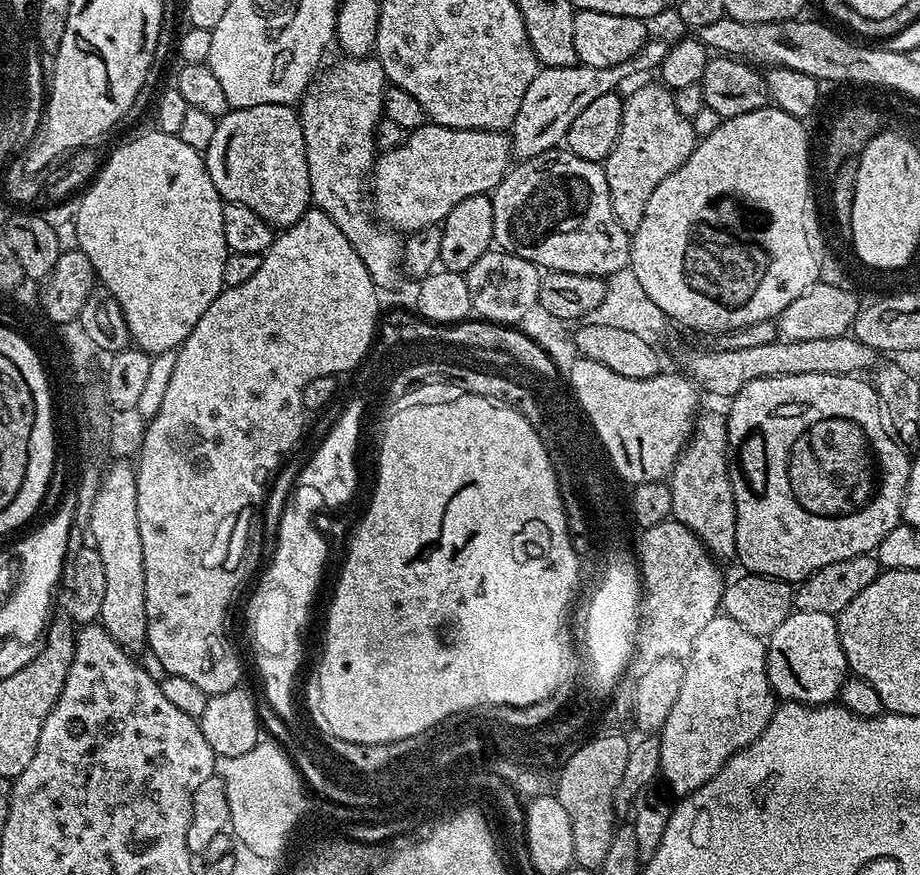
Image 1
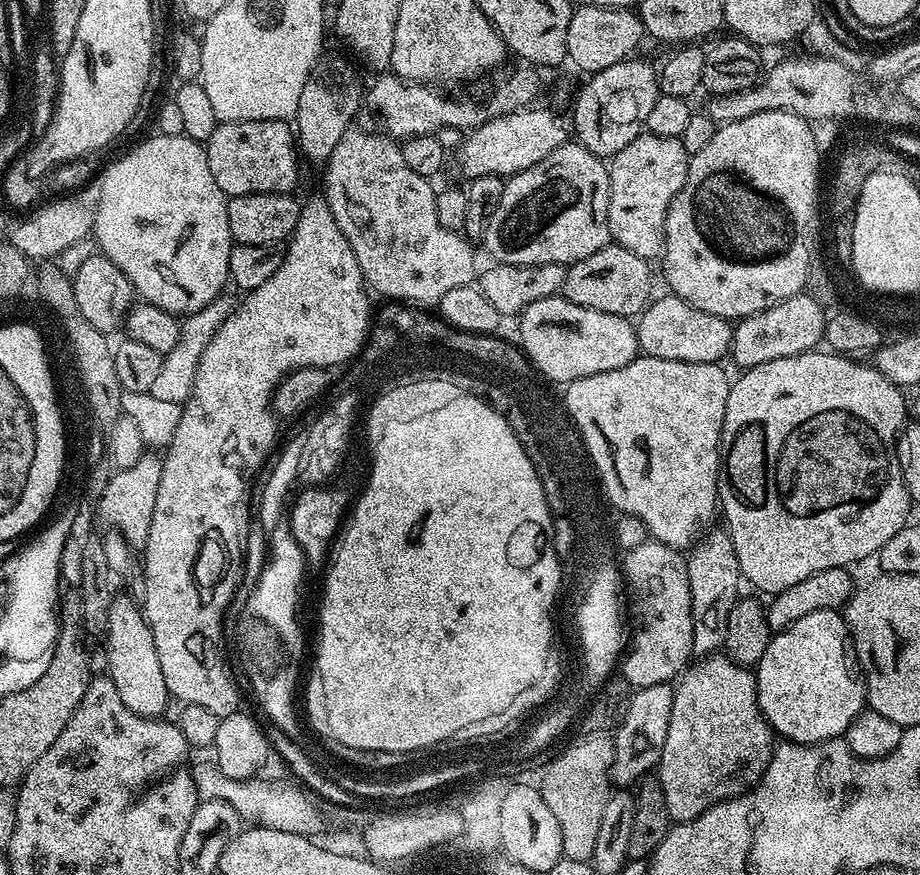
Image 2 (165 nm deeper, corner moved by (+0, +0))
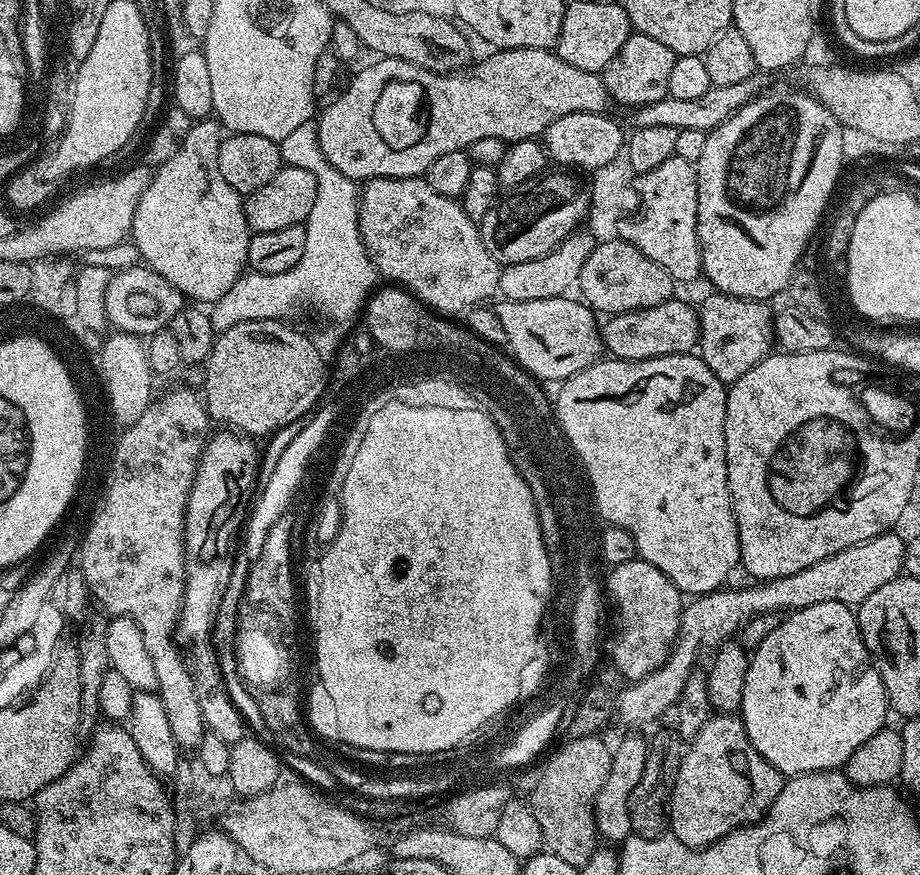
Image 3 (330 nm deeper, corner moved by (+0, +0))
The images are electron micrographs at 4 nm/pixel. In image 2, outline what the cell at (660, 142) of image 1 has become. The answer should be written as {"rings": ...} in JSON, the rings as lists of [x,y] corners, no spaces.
{"rings":[[[643,131],[626,150],[608,164],[608,235],[630,254],[652,262],[663,253],[664,231],[670,202],[682,190],[688,173],[690,153],[678,138],[662,138]]]}

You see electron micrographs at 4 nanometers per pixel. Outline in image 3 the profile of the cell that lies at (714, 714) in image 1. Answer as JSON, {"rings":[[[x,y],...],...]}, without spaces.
{"rings":[[[713,715],[690,741],[690,747],[685,751],[682,766],[678,770],[678,778],[672,787],[672,794],[666,801],[671,835],[676,836],[678,842],[688,848],[705,848],[734,830],[756,824],[778,798],[785,779],[778,769],[766,762],[766,758],[762,758],[762,754],[758,754],[758,750],[754,750],[739,715]]]}

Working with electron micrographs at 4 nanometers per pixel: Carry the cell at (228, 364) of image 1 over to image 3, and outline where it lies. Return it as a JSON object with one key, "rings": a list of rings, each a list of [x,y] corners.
{"rings":[[[220,430],[213,435],[204,452],[190,490],[184,515],[184,601],[180,621],[176,624],[176,642],[180,645],[198,690],[198,706],[202,706],[204,727],[218,734],[229,746],[245,739],[244,715],[234,706],[224,685],[216,648],[212,644],[212,628],[220,598],[232,577],[232,543],[241,531],[254,500],[252,487],[258,481],[258,448],[249,437],[235,430]]]}

